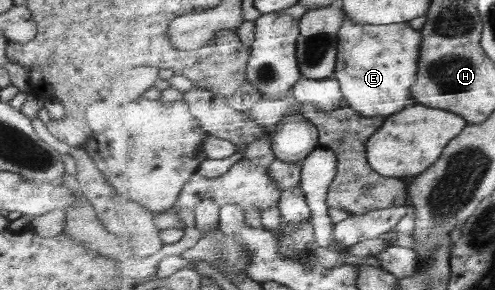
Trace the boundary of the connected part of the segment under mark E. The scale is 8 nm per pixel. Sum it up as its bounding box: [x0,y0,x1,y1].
[333,18,425,118]

